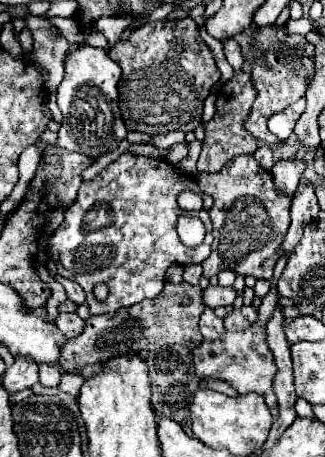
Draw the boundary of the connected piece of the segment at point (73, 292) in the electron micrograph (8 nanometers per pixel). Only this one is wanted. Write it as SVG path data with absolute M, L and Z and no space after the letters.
M50 273L57 282L61 283L66 290L67 296L74 303L81 305L86 299L86 294L83 289L74 281L61 277L58 274Z

